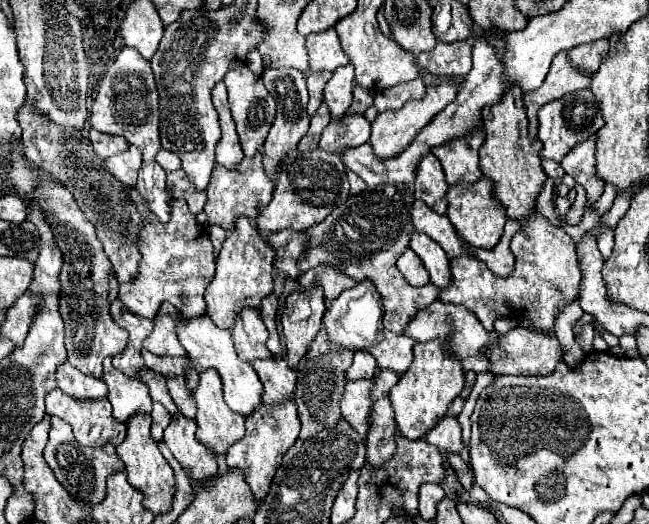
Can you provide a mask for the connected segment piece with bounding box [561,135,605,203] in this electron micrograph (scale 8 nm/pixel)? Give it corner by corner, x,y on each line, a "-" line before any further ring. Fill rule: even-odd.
589,137
587,141
581,141
581,145
575,145
575,149
571,149
571,153
567,153
567,157
563,157
561,167
565,169
565,173
573,175
573,179
585,187
587,191
587,199
591,203
595,203
601,193
603,193
603,181
599,181
599,177
595,177
595,137

